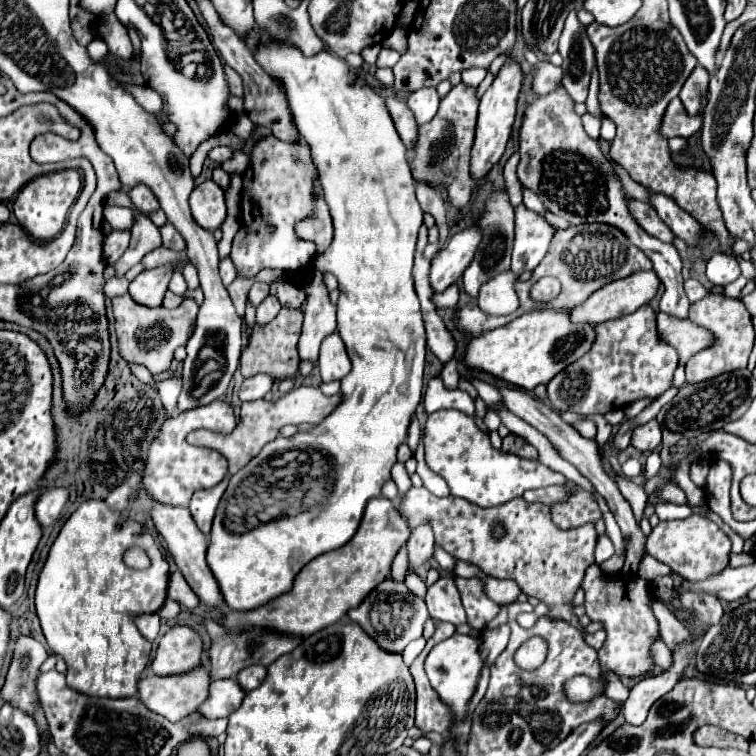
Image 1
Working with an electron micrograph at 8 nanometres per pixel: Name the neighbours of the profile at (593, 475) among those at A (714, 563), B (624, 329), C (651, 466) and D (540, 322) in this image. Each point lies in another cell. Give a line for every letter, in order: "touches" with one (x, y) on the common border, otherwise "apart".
A: touches (645, 546)
B: touches (552, 407)
C: apart
D: touches (515, 385)

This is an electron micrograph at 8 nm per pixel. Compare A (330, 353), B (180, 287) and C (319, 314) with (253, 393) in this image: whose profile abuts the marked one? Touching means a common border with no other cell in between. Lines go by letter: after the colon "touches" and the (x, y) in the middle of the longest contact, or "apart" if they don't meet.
A: apart
B: apart
C: apart

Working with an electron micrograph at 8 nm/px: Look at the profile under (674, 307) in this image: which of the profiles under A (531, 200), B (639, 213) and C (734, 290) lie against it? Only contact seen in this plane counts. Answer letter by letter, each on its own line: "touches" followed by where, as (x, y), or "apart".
A: touches (536, 195)
B: touches (642, 228)
C: apart

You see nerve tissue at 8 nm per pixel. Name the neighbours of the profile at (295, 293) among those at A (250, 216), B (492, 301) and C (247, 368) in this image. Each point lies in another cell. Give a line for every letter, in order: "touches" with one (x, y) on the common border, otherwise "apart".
A: touches (291, 282)
B: apart
C: touches (290, 308)

